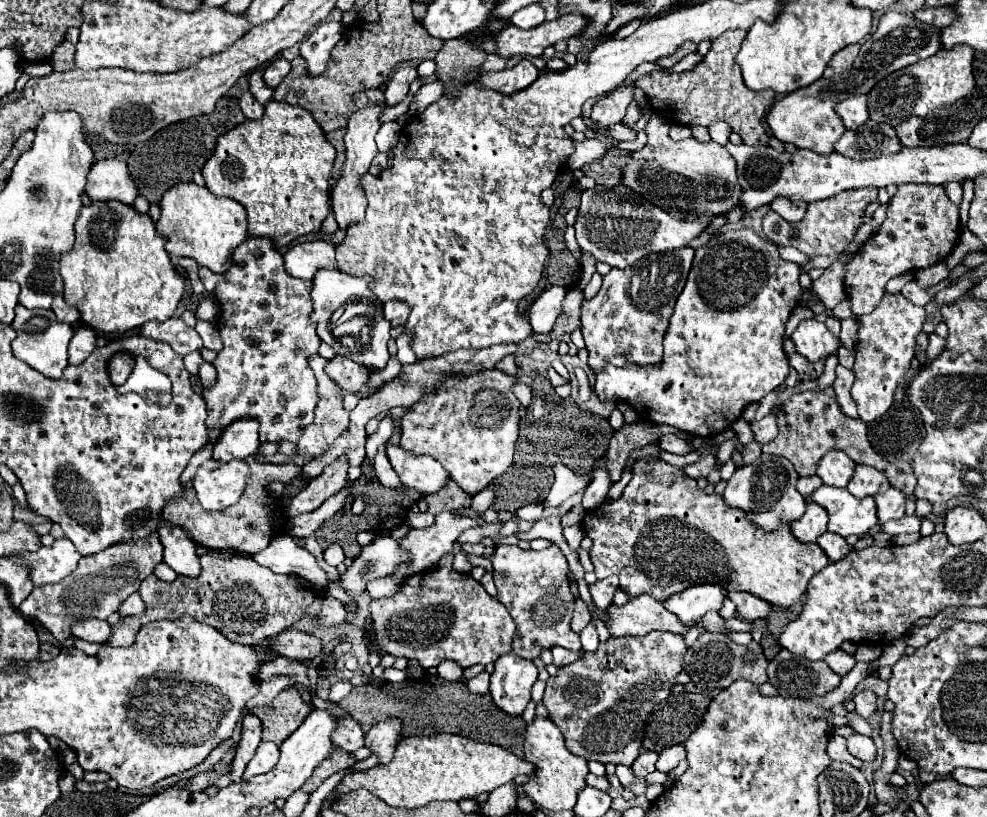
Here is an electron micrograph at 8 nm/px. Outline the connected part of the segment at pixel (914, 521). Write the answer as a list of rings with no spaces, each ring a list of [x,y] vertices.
[[[903,516],[898,520],[889,520],[887,524],[881,525],[881,530],[890,536],[899,536],[905,532],[919,532],[921,518],[917,516]]]

